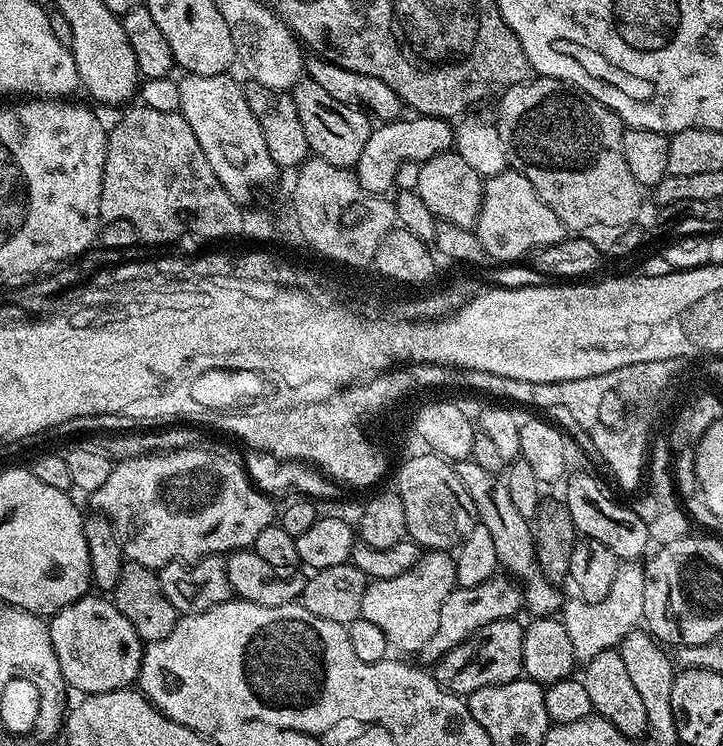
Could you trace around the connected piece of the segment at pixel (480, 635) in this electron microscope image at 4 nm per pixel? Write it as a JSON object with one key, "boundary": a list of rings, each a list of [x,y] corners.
{"boundary":[[[519,619],[499,620],[482,626],[470,638],[466,638],[454,650],[446,653],[442,659],[434,665],[436,681],[448,692],[456,696],[467,698],[474,690],[482,690],[486,686],[502,686],[506,682],[514,682],[521,679],[524,667],[522,666],[522,638],[524,637],[525,625],[519,624]]]}

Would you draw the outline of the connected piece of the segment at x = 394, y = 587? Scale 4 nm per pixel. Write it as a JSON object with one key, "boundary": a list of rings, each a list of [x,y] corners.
{"boundary":[[[428,550],[420,557],[420,561],[416,563],[410,570],[406,570],[398,578],[386,578],[385,580],[372,580],[368,588],[362,594],[362,610],[360,611],[363,619],[374,622],[374,626],[378,626],[378,630],[382,630],[382,634],[386,634],[386,642],[396,651],[412,652],[412,654],[419,654],[426,646],[426,642],[430,642],[431,636],[434,635],[434,630],[438,630],[440,625],[440,611],[446,602],[446,598],[451,594],[453,588],[457,587],[456,582],[456,562],[455,559],[447,551],[444,550]]]}

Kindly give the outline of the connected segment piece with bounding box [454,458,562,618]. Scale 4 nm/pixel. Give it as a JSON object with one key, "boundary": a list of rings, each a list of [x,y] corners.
{"boundary":[[[470,458],[455,461],[454,467],[466,494],[470,494],[472,504],[476,508],[477,521],[482,526],[486,526],[486,530],[490,530],[490,539],[494,541],[497,565],[513,581],[522,585],[523,607],[529,608],[533,612],[531,615],[536,618],[555,617],[562,608],[562,603],[560,604],[561,589],[550,583],[542,574],[536,561],[536,545],[532,539],[532,528],[529,521],[524,520],[522,514],[518,514],[518,510],[514,510],[503,479],[497,473],[478,466],[478,462],[474,462]]]}

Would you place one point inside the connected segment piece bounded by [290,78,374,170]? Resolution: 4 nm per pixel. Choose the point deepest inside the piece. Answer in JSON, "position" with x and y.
{"position":[334,133]}

